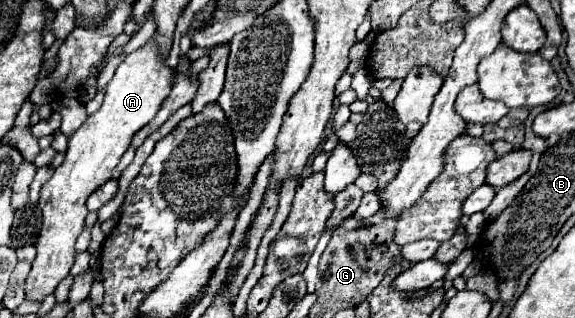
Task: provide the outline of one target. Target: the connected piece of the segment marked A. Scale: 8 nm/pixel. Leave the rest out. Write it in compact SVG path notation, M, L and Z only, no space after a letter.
M144 44L118 66L114 78L106 86L104 104L96 114L88 116L86 122L70 138L64 162L56 168L54 176L42 186L40 192L38 206L42 208L42 230L36 242L38 252L24 286L26 300L42 302L46 296L54 294L58 284L70 274L76 258L74 244L84 230L88 214L88 196L108 178L112 178L112 172L122 154L128 150L132 136L160 110L160 102L172 88L172 78L174 72L168 70L166 60L160 60L156 44Z

